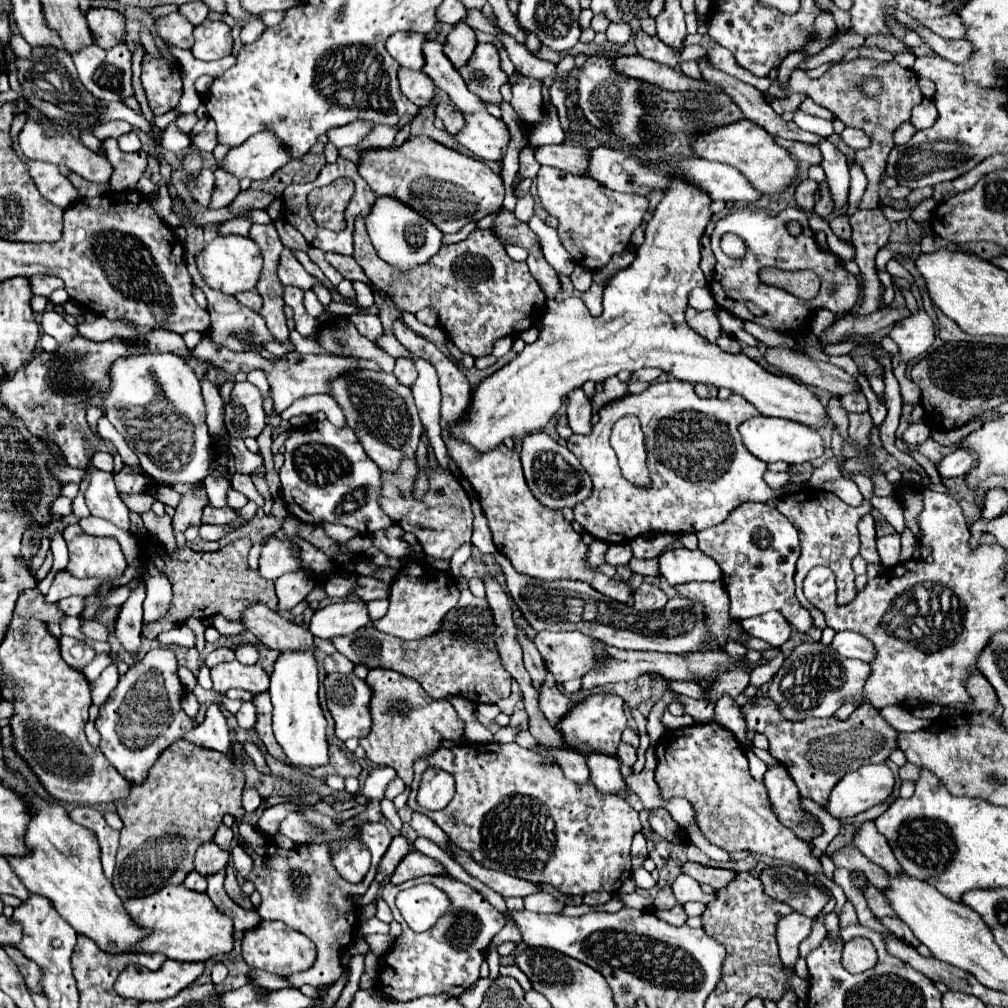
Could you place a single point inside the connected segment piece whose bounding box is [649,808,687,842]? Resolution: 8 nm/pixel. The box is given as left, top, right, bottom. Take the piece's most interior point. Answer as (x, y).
(660, 822)

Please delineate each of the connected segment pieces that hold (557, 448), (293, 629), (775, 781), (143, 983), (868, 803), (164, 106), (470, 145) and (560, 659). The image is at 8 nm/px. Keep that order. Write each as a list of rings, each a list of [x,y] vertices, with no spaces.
[[[541,430],[527,434],[523,438],[521,464],[533,496],[547,508],[553,508],[553,510],[573,508],[575,504],[583,502],[591,494],[591,478],[587,478],[587,472],[575,458],[575,454],[571,454],[569,448],[557,444],[551,436],[547,436]]]
[[[249,604],[241,614],[243,614],[241,624],[245,626],[245,630],[255,634],[257,640],[269,648],[275,648],[275,650],[307,650],[307,648],[313,648],[313,636],[309,630],[289,622],[287,618],[279,616],[275,610],[267,608],[263,604]]]
[[[777,764],[767,770],[765,786],[769,790],[771,810],[775,812],[777,820],[787,826],[797,838],[811,842],[813,838],[823,834],[821,822],[815,822],[811,814],[801,806],[801,794],[783,764]]]
[[[165,960],[165,964],[157,972],[151,972],[141,966],[129,966],[127,970],[123,970],[123,974],[119,974],[119,978],[115,982],[115,990],[123,998],[135,998],[139,1002],[165,1000],[165,998],[177,996],[183,988],[187,988],[191,982],[195,982],[203,974],[203,970],[205,970],[205,964],[201,964],[201,962],[191,964],[191,962],[177,962],[177,960]]]
[[[867,764],[847,774],[831,792],[827,812],[835,818],[853,818],[875,804],[885,802],[895,786],[887,764]]]
[[[145,54],[141,68],[141,84],[153,114],[161,116],[175,108],[183,94],[179,68],[167,56],[153,58],[149,54]]]
[[[473,112],[465,116],[463,130],[453,138],[477,158],[499,162],[509,144],[509,130],[503,120],[493,118],[489,112]]]
[[[539,632],[533,642],[559,684],[571,678],[583,678],[593,668],[593,662],[605,656],[601,650],[603,642],[579,632]]]

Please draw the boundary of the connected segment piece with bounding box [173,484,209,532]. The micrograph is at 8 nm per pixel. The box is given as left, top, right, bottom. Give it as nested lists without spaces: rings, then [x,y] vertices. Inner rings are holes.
[[[201,484],[199,488],[187,492],[181,496],[181,502],[179,506],[175,508],[175,516],[173,516],[173,530],[179,530],[179,532],[185,532],[185,528],[189,524],[197,524],[201,522],[201,514],[203,514],[203,508],[209,504],[209,498],[205,494],[205,486]]]

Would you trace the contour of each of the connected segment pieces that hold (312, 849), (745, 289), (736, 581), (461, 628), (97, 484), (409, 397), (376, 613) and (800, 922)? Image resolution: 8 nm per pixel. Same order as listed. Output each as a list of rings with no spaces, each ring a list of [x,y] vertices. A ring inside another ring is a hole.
[[[377,822],[377,824],[367,824],[361,832],[361,838],[367,844],[367,848],[371,850],[373,862],[371,862],[371,870],[367,872],[367,878],[357,886],[351,886],[351,882],[343,882],[343,878],[339,878],[339,874],[335,874],[335,870],[331,866],[329,846],[297,844],[293,850],[283,850],[273,842],[271,836],[263,834],[259,828],[255,828],[251,824],[239,824],[235,830],[237,844],[253,858],[253,868],[245,876],[245,880],[253,882],[255,890],[261,894],[259,910],[261,910],[263,918],[265,920],[267,918],[281,920],[289,928],[303,930],[303,934],[309,940],[315,940],[315,946],[317,946],[315,964],[309,970],[287,978],[297,988],[301,988],[303,984],[311,984],[317,990],[325,990],[325,988],[333,986],[343,974],[341,952],[343,952],[343,948],[347,948],[353,942],[357,924],[359,924],[359,912],[355,912],[357,898],[363,896],[367,892],[369,884],[375,880],[379,860],[387,852],[393,836],[381,822]],[[297,876],[307,878],[307,886],[303,890],[299,890],[299,886],[295,884]]]
[[[749,208],[733,210],[731,214],[727,214],[725,218],[721,218],[717,222],[717,226],[711,234],[711,248],[717,258],[713,278],[709,282],[711,294],[715,298],[715,304],[721,310],[731,312],[739,320],[753,320],[769,330],[777,330],[783,334],[787,332],[789,336],[799,336],[799,334],[805,334],[811,330],[811,320],[819,308],[827,308],[833,314],[845,316],[853,310],[853,306],[859,300],[859,280],[843,268],[841,260],[833,252],[819,248],[819,244],[815,242],[815,232],[807,224],[807,214],[801,208],[787,208],[787,210],[779,212],[777,216],[767,216],[763,210],[749,210]],[[789,220],[801,222],[803,232],[799,236],[791,236],[791,234],[787,236],[783,232],[783,228],[779,228],[779,224],[787,224]],[[723,234],[735,234],[745,242],[747,252],[743,258],[733,260],[727,254],[723,254],[723,250],[721,250]],[[767,266],[775,266],[775,268],[787,270],[787,272],[813,270],[821,278],[821,290],[813,300],[801,300],[801,298],[789,294],[787,290],[767,286],[759,280],[759,270],[767,268]],[[745,300],[751,300],[753,304],[761,306],[765,314],[761,318],[753,316],[747,310]]]
[[[745,502],[735,508],[719,526],[701,530],[697,534],[699,550],[711,556],[721,572],[723,586],[731,598],[731,616],[735,620],[765,614],[769,610],[781,612],[793,628],[807,632],[813,618],[795,598],[795,564],[801,554],[795,526],[773,506],[759,502]]]
[[[457,580],[461,598],[457,606],[443,620],[443,630],[421,638],[403,642],[375,630],[373,626],[363,626],[353,634],[331,638],[337,652],[345,654],[351,662],[363,664],[369,668],[391,668],[405,674],[407,678],[417,680],[423,690],[433,698],[461,696],[473,704],[489,702],[495,704],[511,694],[511,674],[503,670],[499,654],[493,640],[493,618],[487,610],[487,600],[471,594],[467,580]]]
[[[93,468],[89,476],[89,486],[85,490],[85,504],[91,516],[105,518],[115,526],[129,530],[129,508],[121,502],[113,474]]]
[[[365,368],[351,370],[331,380],[329,394],[343,408],[345,420],[349,428],[355,430],[367,456],[381,470],[391,470],[391,466],[395,466],[395,462],[399,462],[403,454],[417,452],[423,426],[417,416],[411,388],[399,384],[399,380],[393,374]]]
[[[373,600],[367,606],[369,606],[369,618],[371,620],[379,620],[379,618],[383,618],[387,614],[389,600]]]
[[[791,912],[777,922],[779,956],[787,968],[795,966],[795,960],[799,958],[799,942],[809,936],[811,922],[813,922],[811,918],[803,918],[797,912]]]

